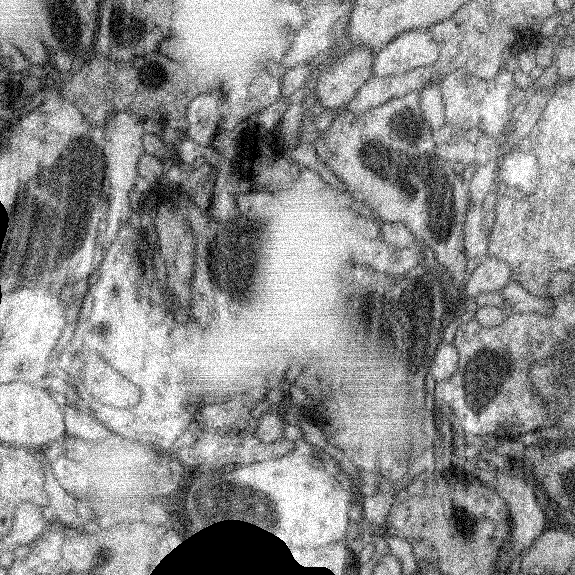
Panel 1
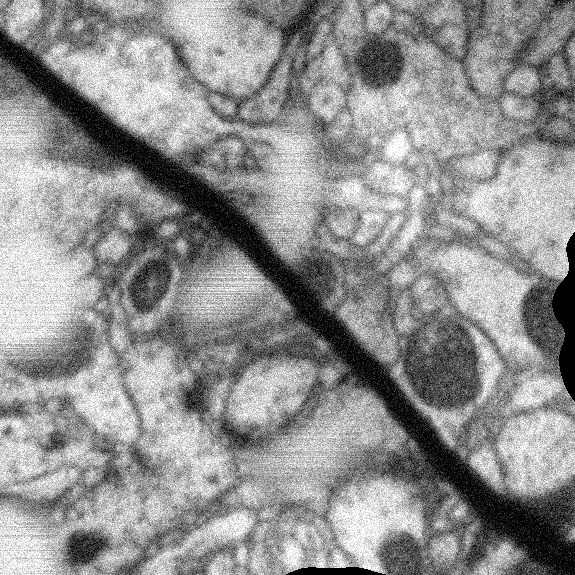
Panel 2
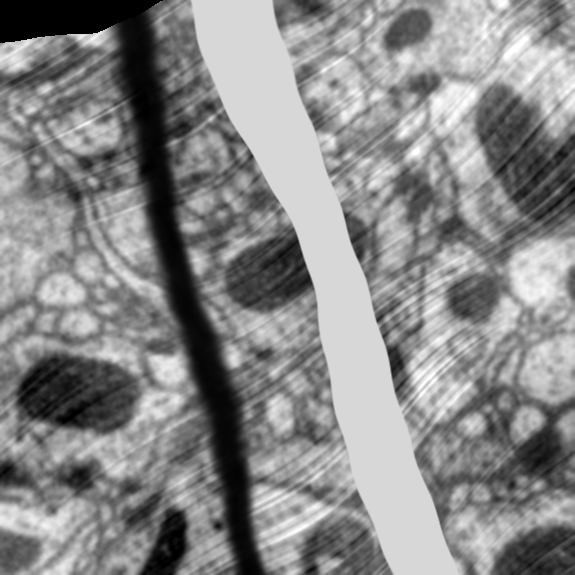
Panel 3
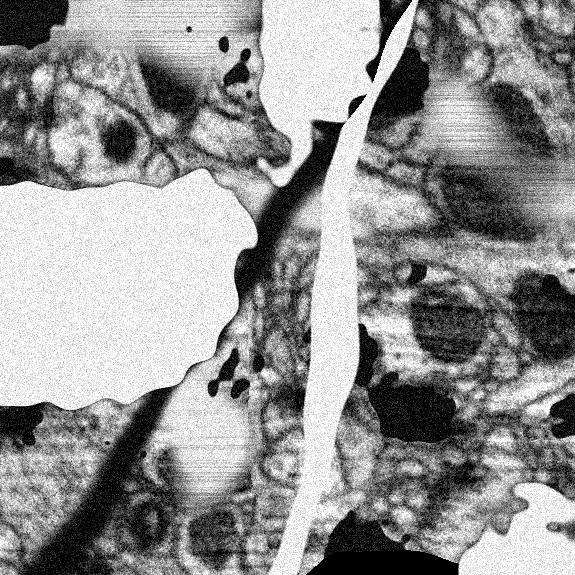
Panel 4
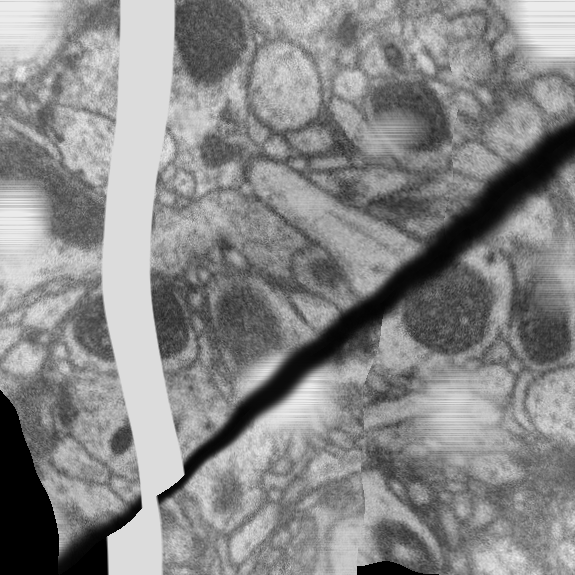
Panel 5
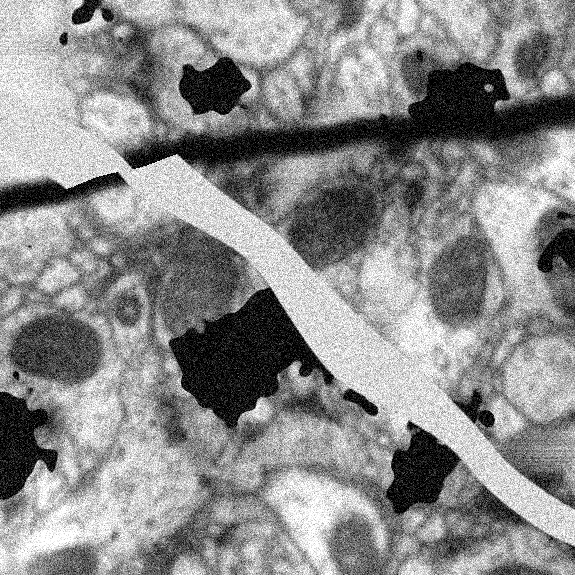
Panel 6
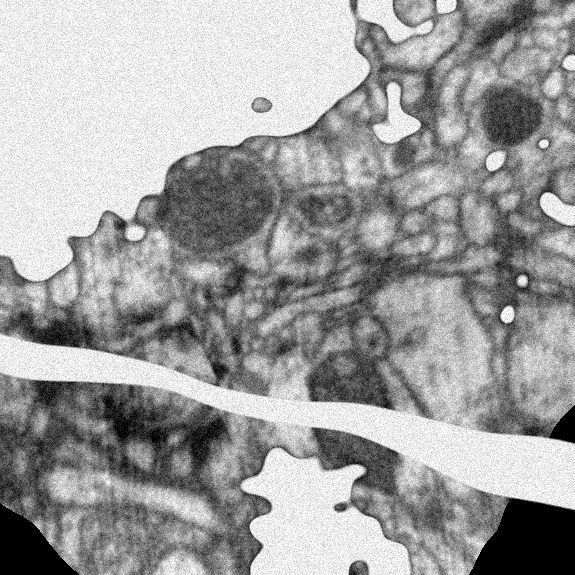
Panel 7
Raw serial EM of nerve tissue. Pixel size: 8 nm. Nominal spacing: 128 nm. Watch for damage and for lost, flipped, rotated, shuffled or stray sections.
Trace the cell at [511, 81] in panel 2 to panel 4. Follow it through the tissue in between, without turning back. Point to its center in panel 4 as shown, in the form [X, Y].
[474, 65]

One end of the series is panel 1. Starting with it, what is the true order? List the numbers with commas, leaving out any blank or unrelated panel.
1, 3, 6, 2, 7, 5, 4

